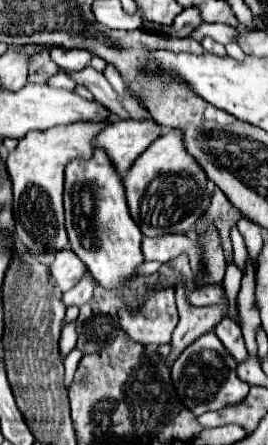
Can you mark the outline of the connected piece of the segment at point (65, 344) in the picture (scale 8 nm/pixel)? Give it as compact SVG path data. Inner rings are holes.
M75 321L73 323L67 323L61 331L61 339L59 339L59 349L61 349L61 355L69 355L69 351L75 347L77 343L77 333L75 333Z

